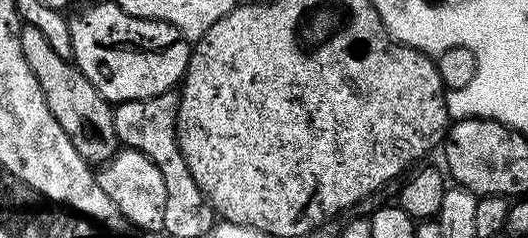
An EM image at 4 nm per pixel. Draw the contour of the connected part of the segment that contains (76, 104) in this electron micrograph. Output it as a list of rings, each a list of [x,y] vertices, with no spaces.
[[[49,49],[43,54],[43,58],[31,57],[30,67],[42,85],[48,108],[52,108],[52,116],[56,116],[56,124],[64,128],[68,140],[72,140],[72,148],[80,152],[85,162],[109,162],[120,149],[111,99],[101,94],[92,84],[92,80],[88,80],[88,76],[84,76],[84,72],[80,72],[71,59],[56,56],[56,52]]]

